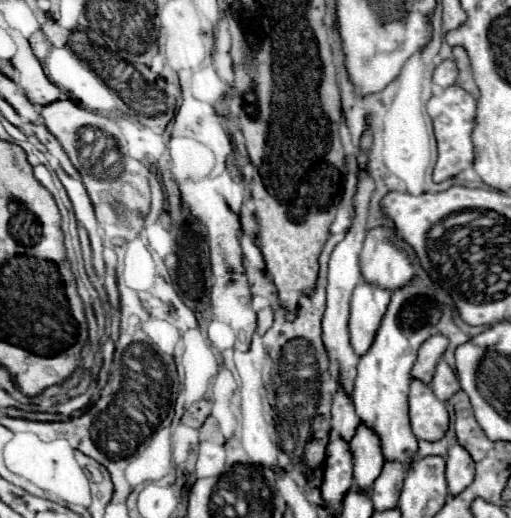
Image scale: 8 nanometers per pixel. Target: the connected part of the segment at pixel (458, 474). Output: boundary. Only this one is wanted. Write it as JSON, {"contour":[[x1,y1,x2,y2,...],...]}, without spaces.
{"contour":[[456,442,448,448,446,458,446,482,452,496,460,494,474,480,474,460,472,456]]}

